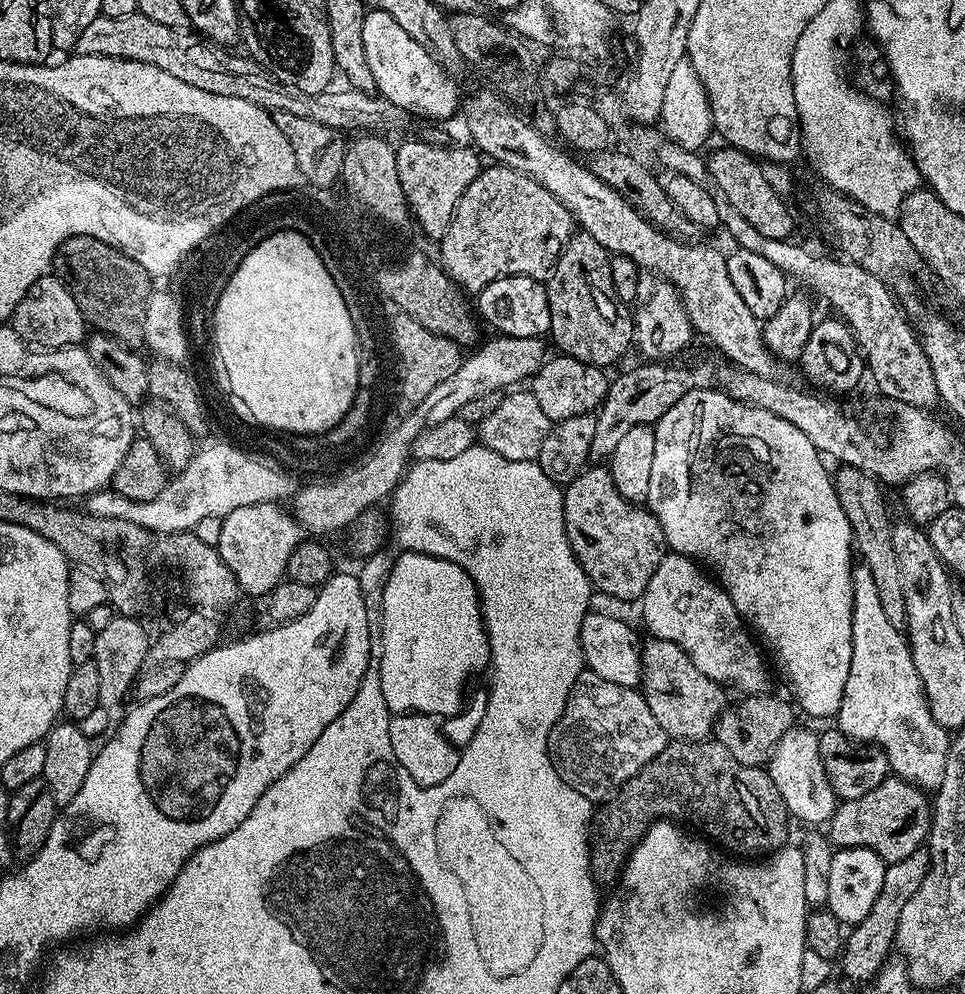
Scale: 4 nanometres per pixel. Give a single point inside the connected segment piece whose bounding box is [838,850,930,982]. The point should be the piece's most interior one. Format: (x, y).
(866, 949)

